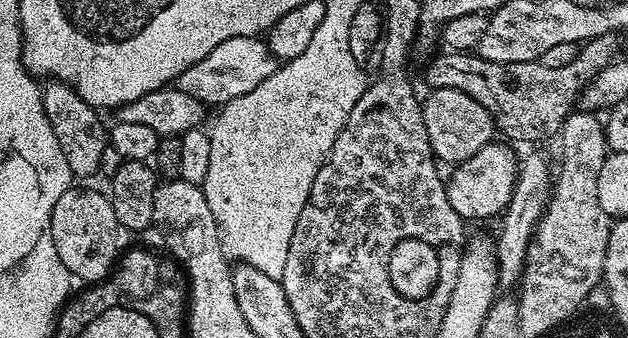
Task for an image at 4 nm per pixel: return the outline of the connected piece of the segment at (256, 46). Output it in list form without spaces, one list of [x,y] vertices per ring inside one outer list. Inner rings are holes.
[[[262,36],[234,37],[225,39],[225,43],[217,43],[217,47],[213,47],[213,51],[205,55],[205,59],[186,69],[178,77],[177,87],[204,104],[222,107],[228,101],[253,91],[257,83],[264,83],[276,70],[277,58],[273,56]]]

